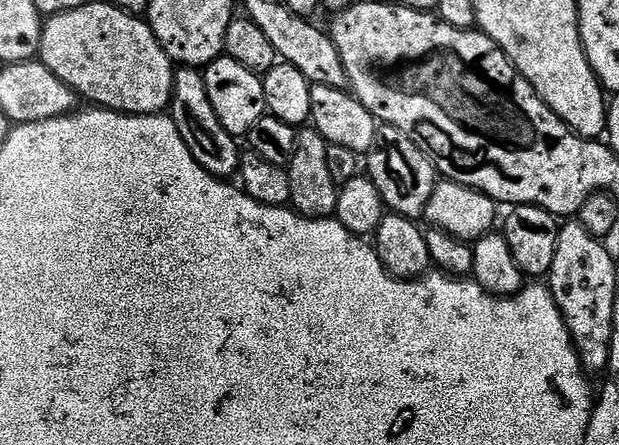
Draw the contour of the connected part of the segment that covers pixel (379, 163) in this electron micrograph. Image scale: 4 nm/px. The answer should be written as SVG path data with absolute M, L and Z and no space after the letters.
M381 125L377 129L375 145L366 155L366 174L378 188L385 207L391 213L404 214L413 220L419 219L423 215L426 204L430 200L438 181L438 171L430 159L405 134L398 132L393 126L386 125Z

